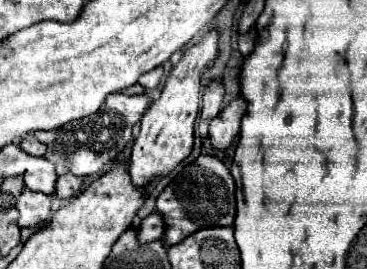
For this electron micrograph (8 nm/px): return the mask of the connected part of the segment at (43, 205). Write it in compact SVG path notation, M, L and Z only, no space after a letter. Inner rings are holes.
M24 189L20 197L16 199L16 209L20 211L18 225L20 227L42 227L52 217L50 203L52 203L50 195Z

